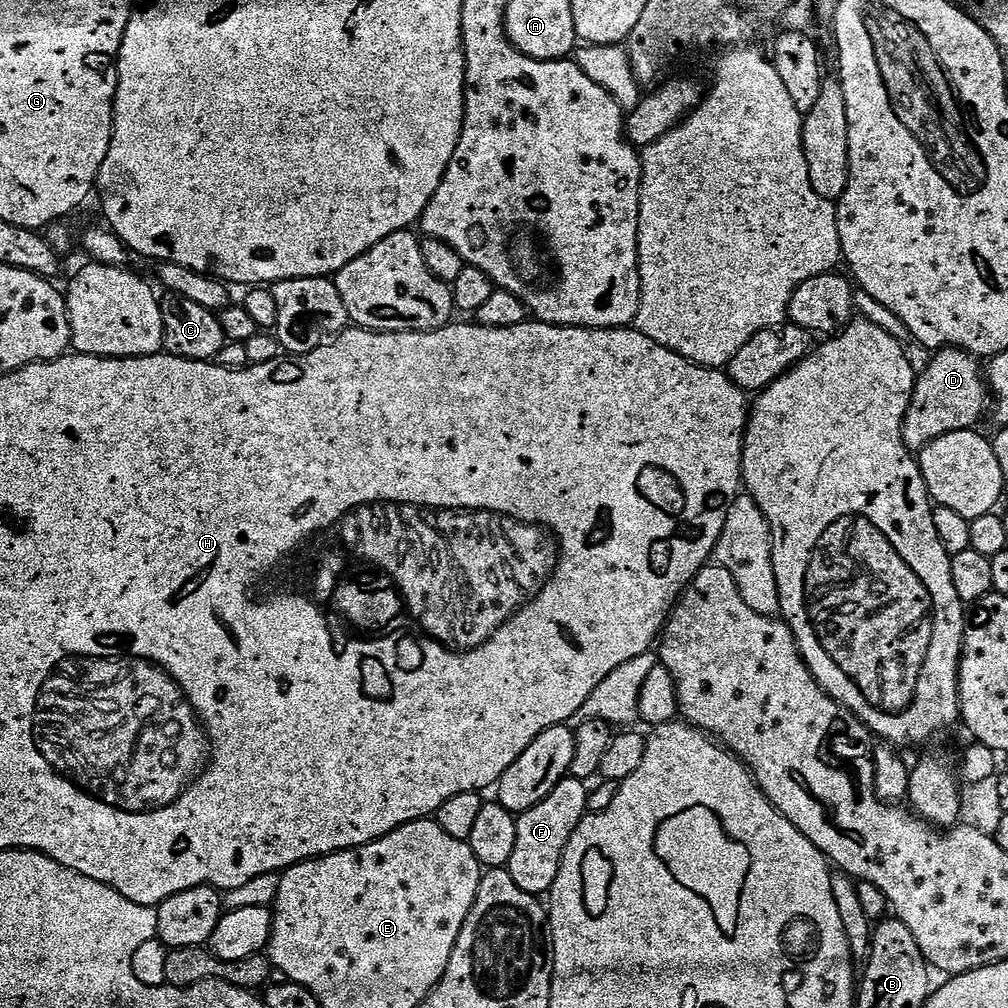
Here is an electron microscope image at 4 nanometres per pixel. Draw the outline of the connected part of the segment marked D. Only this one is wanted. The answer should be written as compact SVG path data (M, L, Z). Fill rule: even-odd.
M941 348L933 356L936 357L916 377L916 389L904 419L904 441L913 450L925 448L942 434L975 429L984 411L990 408L986 372L977 357L961 348Z

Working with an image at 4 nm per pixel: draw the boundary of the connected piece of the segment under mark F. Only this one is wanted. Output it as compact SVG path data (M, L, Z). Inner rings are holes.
M569 774L558 782L558 786L554 786L554 790L550 790L546 798L542 798L542 802L538 802L538 806L516 816L518 839L514 842L514 854L510 854L506 867L518 890L526 890L526 894L537 898L551 893L566 846L588 812L589 791L585 781Z

